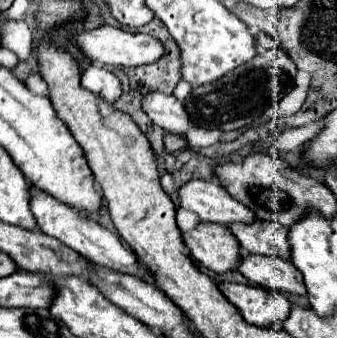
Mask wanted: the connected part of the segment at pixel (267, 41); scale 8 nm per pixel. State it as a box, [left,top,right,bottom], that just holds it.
[257,31,279,51]

